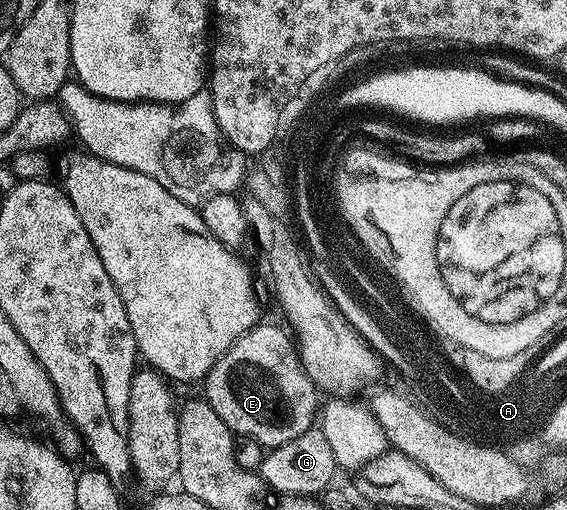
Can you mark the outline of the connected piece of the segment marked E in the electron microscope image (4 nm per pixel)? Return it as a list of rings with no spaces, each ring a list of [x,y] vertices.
[[[258,324],[252,326],[243,336],[239,336],[239,340],[235,340],[235,344],[231,344],[229,351],[209,369],[209,373],[203,379],[204,386],[203,397],[211,404],[211,408],[215,408],[219,420],[223,420],[223,424],[227,424],[227,428],[233,431],[234,435],[251,436],[255,440],[259,440],[259,444],[266,448],[282,446],[283,444],[287,444],[287,440],[295,440],[295,436],[303,436],[303,432],[314,429],[315,423],[319,418],[319,401],[317,402],[318,387],[315,385],[313,379],[310,378],[309,371],[302,366],[301,356],[294,339],[292,337],[288,338],[277,326]]]

